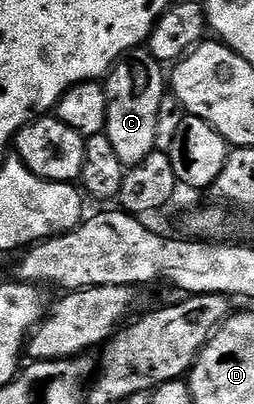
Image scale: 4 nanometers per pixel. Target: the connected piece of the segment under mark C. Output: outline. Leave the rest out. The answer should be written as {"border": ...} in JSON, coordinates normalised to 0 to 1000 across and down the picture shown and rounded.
{"border":[[[531,121],[433,168],[433,183],[409,196],[409,213],[425,240],[425,300],[409,332],[425,349],[441,349],[441,369],[457,376],[457,389],[472,389],[484,408],[504,418],[551,408],[567,389],[614,371],[614,290],[630,290],[630,250],[661,230],[657,178],[642,158],[618,156],[591,139],[587,124]]]}

